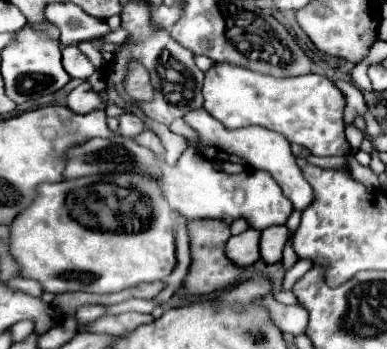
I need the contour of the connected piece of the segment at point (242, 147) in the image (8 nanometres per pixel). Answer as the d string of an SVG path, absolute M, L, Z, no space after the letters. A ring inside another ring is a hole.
M196 108L184 114L184 122L196 132L196 138L188 140L188 146L200 150L200 154L212 162L238 162L248 168L266 170L282 188L284 196L292 202L294 210L304 210L312 200L312 188L302 178L302 172L296 166L296 158L290 150L290 142L282 134L274 134L274 130L266 130L262 126L248 126L242 130L226 130L218 120L214 120L204 108Z

